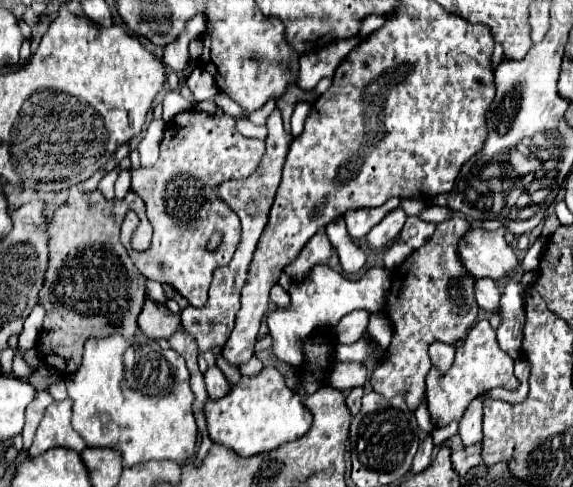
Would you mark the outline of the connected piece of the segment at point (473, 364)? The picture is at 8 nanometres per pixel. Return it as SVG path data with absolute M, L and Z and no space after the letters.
M488 319L474 323L474 327L466 335L466 341L460 347L456 347L454 365L446 373L440 373L438 369L430 369L426 377L428 411L434 425L442 427L442 425L448 425L452 419L458 421L464 415L468 403L492 387L516 389L518 379L514 377L512 369L514 369L514 359L500 349L496 333L490 327Z

